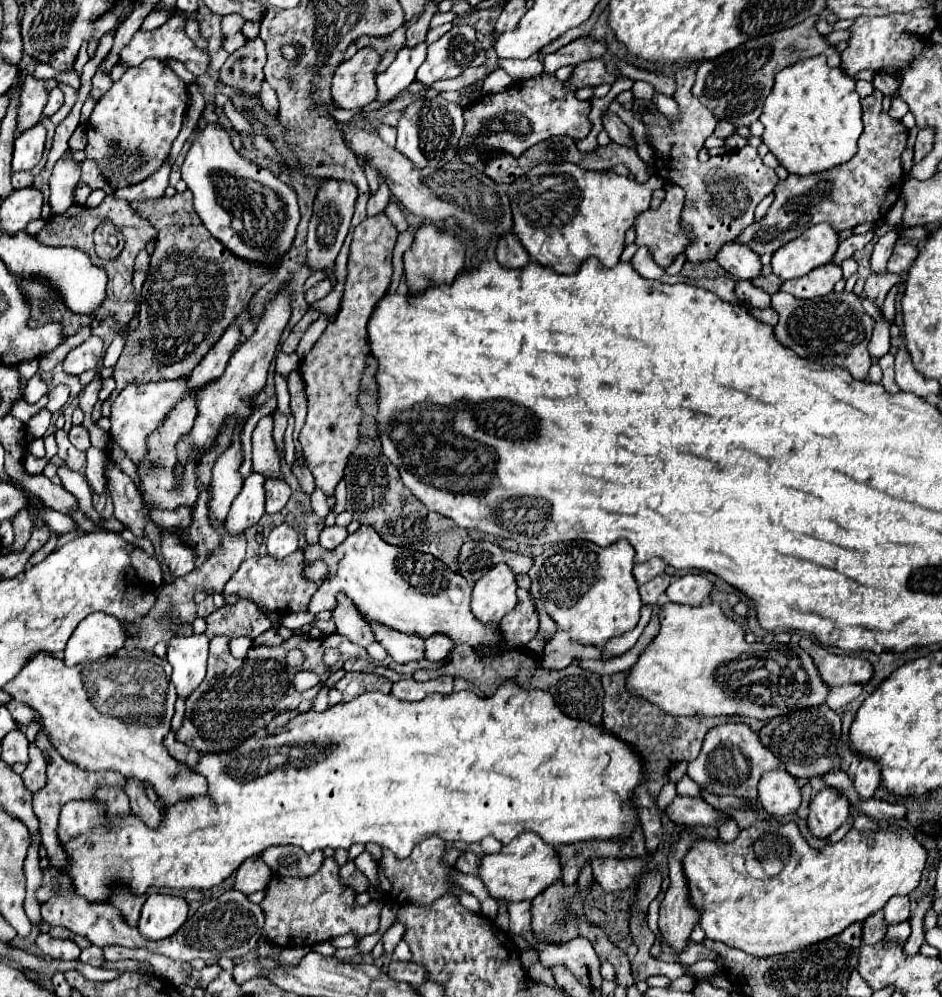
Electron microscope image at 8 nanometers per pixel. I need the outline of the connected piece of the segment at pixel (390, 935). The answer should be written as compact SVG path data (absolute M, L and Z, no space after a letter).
M396 921L396 923L384 933L382 941L384 941L384 951L386 951L386 953L392 953L392 951L396 949L396 945L400 943L400 939L404 937L404 931L406 931L406 927L404 927L400 921Z

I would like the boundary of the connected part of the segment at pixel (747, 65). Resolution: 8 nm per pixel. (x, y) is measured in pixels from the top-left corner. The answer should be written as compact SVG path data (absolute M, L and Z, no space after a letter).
M810 17L792 29L782 29L776 33L754 37L742 43L740 47L722 53L716 59L702 61L696 71L696 83L692 87L692 95L698 97L700 103L720 119L726 119L734 125L754 123L762 113L762 105L774 85L774 75L780 69L794 65L800 59L816 55L826 55L830 67L840 67L840 55L836 47L816 31L814 27L816 23L818 17Z

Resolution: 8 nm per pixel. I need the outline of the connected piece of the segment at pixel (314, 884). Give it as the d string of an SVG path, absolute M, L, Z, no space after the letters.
M326 859L322 863L322 869L314 877L306 879L294 879L284 877L282 883L286 887L278 887L278 875L272 875L270 883L264 889L264 899L260 901L260 907L264 911L264 937L268 943L278 947L312 947L316 943L354 933L354 935L370 935L378 931L380 923L380 901L370 901L364 907L358 907L356 891L348 885L342 885L340 881L340 865L334 859Z

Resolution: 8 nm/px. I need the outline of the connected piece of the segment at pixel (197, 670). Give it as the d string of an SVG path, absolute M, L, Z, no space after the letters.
M188 635L188 637L172 637L168 641L168 661L174 667L172 683L180 697L188 697L206 675L206 659L208 659L208 637Z

